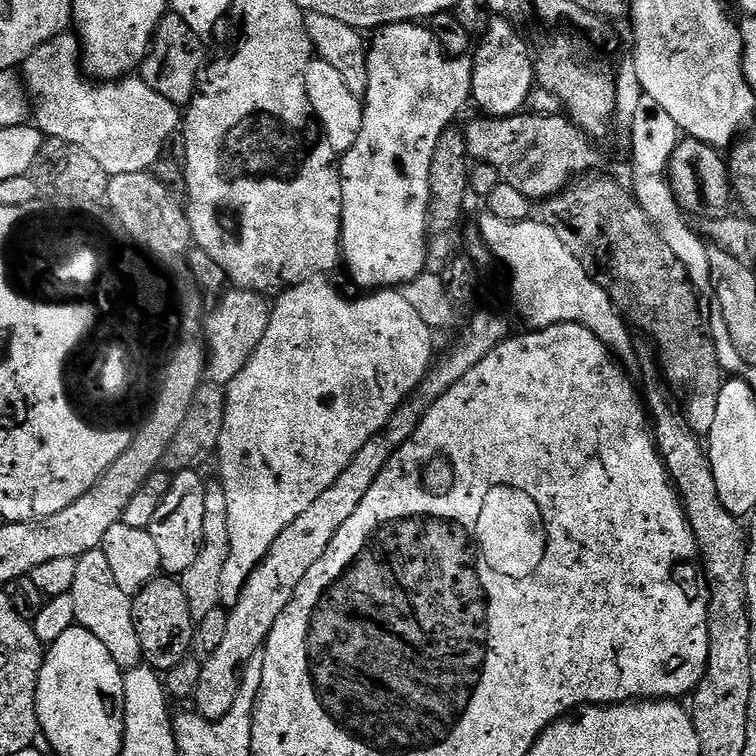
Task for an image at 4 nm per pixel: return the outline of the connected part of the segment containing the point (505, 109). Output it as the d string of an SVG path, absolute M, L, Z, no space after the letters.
M503 18L493 19L492 25L486 30L484 36L479 37L474 48L472 60L472 99L473 105L481 108L483 115L488 118L503 118L506 116L518 116L525 111L536 84L536 70L534 56L530 51L530 45L518 31L517 25Z

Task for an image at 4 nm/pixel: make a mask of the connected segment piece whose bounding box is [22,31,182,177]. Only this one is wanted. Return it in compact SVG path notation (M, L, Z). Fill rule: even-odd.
M71 31L38 46L38 50L34 50L34 54L24 60L22 75L24 84L28 87L28 98L32 101L35 127L45 137L63 140L66 144L86 150L86 154L95 158L98 166L102 166L102 170L106 170L109 177L149 171L165 155L164 147L167 146L168 139L175 132L177 135L182 124L181 109L162 98L162 94L158 94L150 86L146 86L142 79L125 78L119 82L104 82L99 86L93 83L82 67L80 41Z

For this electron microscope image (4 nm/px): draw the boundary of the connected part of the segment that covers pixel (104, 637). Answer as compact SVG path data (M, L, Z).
M103 547L82 554L80 559L76 561L76 565L78 571L74 574L74 586L70 593L74 598L76 624L90 630L94 634L94 638L98 638L98 642L102 642L102 646L106 646L106 650L110 650L110 658L120 669L141 667L144 651L142 650L142 642L138 642L138 630L132 613L132 601L129 593L120 589L118 582L114 582L114 573L110 571L110 562L106 559Z

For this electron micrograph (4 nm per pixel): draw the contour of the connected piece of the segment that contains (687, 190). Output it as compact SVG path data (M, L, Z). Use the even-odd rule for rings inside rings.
M684 138L679 141L673 157L670 158L667 182L682 212L692 218L697 216L697 221L726 218L733 211L733 181L728 175L725 157L717 149L703 144L700 140Z

